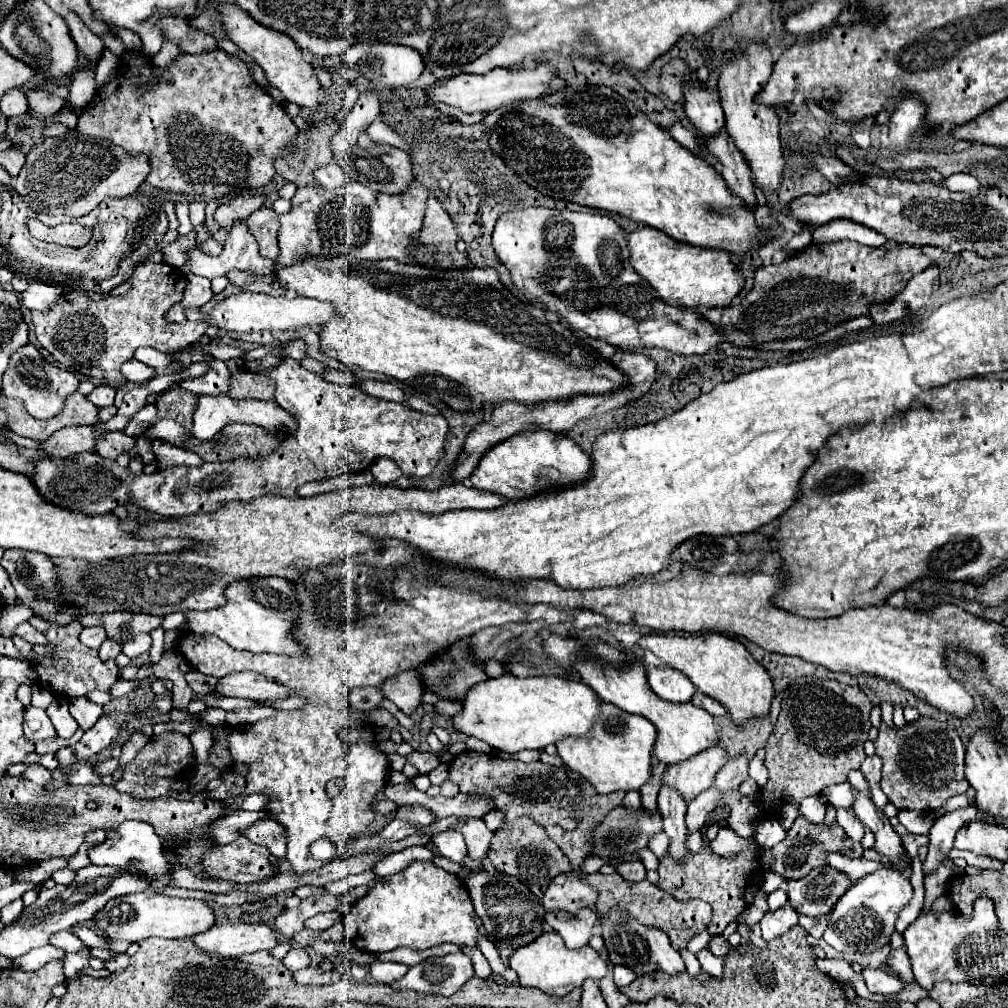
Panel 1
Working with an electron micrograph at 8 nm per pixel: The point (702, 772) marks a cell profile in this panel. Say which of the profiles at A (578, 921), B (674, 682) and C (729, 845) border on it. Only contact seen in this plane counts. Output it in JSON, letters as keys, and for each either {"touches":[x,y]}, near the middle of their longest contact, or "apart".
{"A":"apart","B":"apart","C":"apart"}

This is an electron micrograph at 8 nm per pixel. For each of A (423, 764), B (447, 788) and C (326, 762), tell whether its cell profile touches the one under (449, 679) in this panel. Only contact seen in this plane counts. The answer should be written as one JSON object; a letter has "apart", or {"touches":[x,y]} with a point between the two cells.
{"A":"apart","B":"apart","C":{"touches":[441,649]}}

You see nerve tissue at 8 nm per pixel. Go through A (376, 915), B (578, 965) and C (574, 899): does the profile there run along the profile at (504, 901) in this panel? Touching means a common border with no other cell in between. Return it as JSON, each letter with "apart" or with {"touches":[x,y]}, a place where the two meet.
{"A":{"touches":[470,896]},"B":{"touches":[529,942]},"C":{"touches":[542,905]}}

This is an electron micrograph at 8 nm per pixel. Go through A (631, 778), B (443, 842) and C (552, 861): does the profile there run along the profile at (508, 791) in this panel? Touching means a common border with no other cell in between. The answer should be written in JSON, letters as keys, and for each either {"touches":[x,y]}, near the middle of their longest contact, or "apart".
{"A":{"touches":[590,783]},"B":"apart","C":{"touches":[548,837]}}

